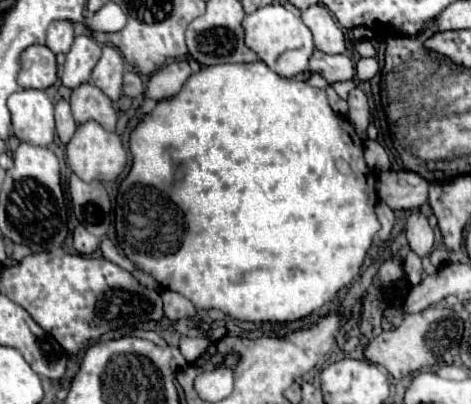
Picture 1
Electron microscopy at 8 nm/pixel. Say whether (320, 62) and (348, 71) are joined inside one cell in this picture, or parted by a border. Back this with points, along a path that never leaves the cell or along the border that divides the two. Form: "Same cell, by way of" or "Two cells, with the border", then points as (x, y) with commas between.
Same cell, by way of (328, 69)

